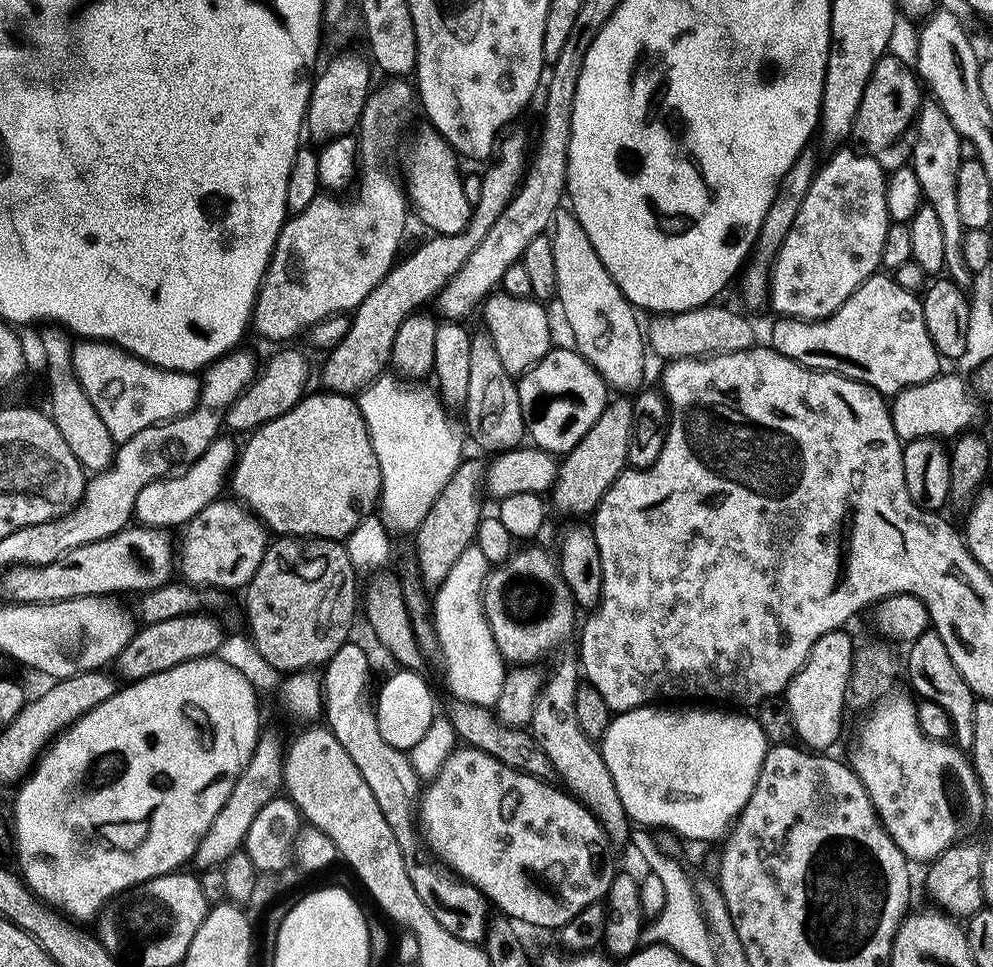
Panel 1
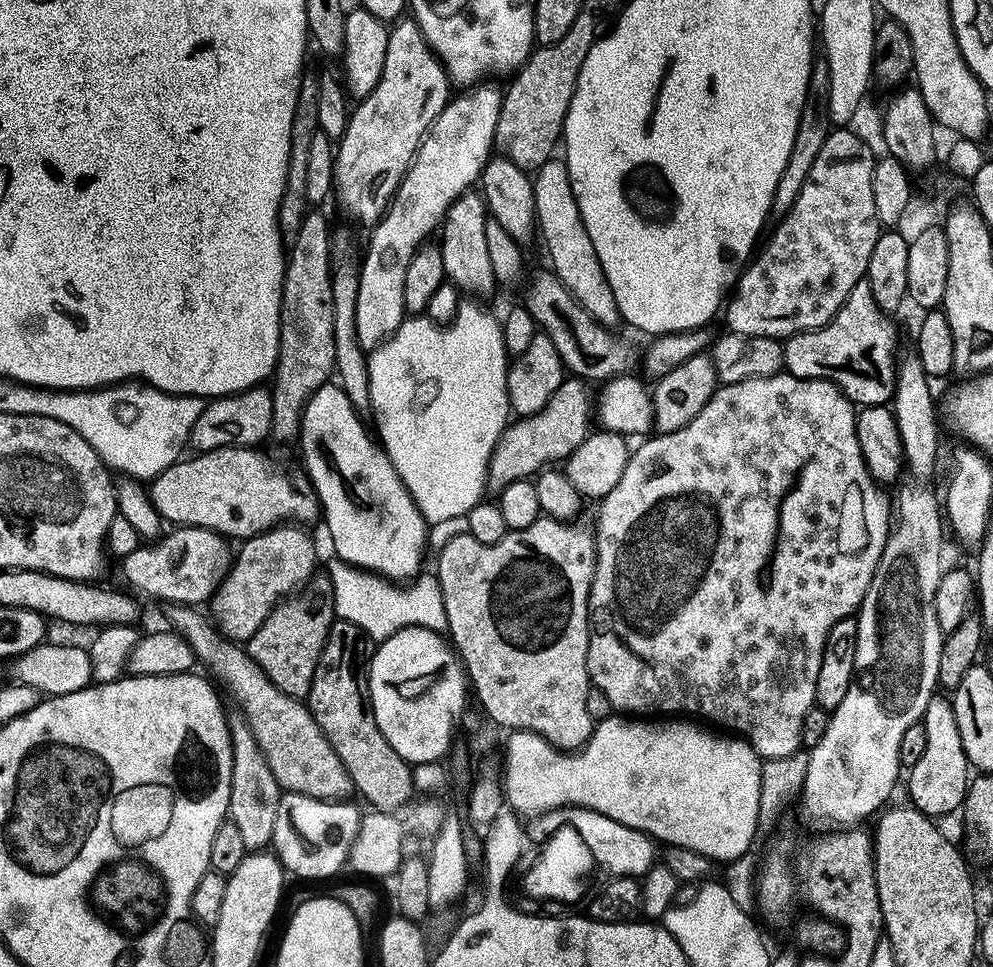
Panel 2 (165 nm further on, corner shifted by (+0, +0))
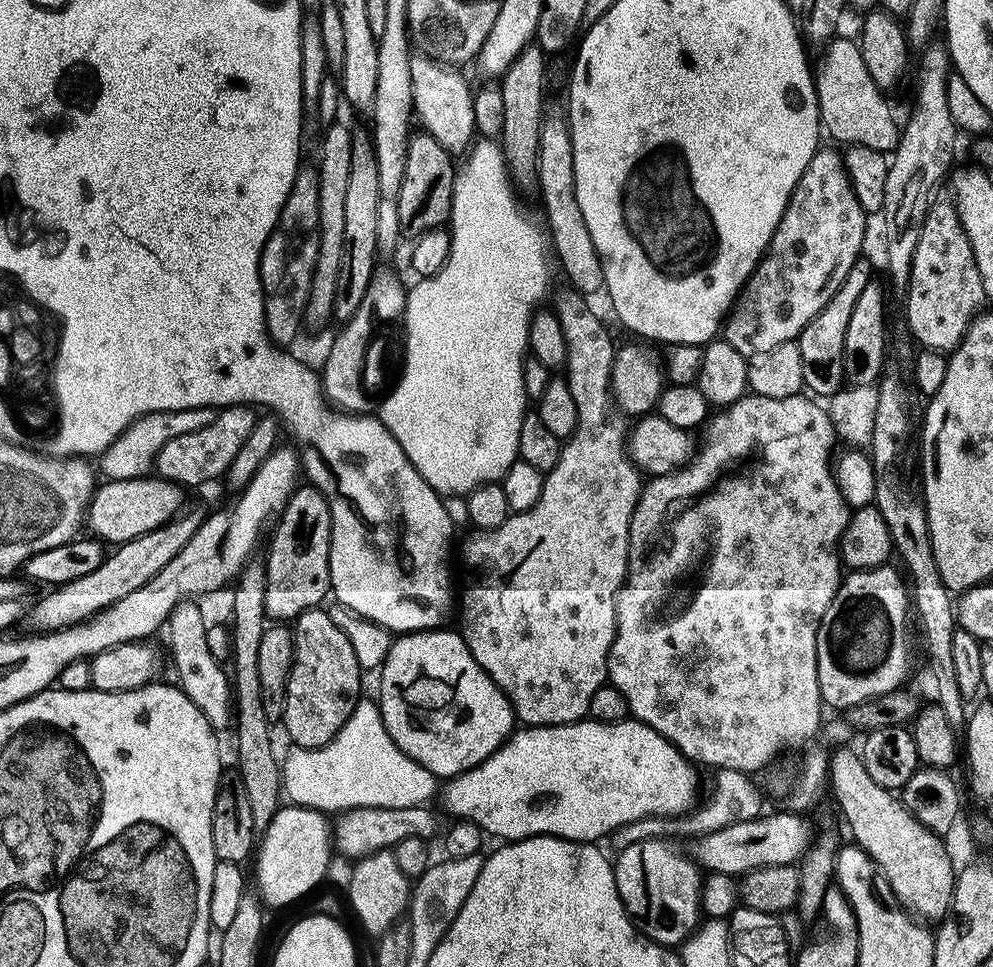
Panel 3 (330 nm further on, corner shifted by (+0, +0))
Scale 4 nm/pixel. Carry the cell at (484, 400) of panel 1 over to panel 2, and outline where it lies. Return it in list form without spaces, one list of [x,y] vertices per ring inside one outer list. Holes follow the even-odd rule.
[[[469,190],[451,204],[450,210],[442,221],[439,245],[445,277],[456,285],[459,291],[472,294],[488,294],[496,288],[493,266],[486,247],[485,220],[487,204],[474,190]]]

